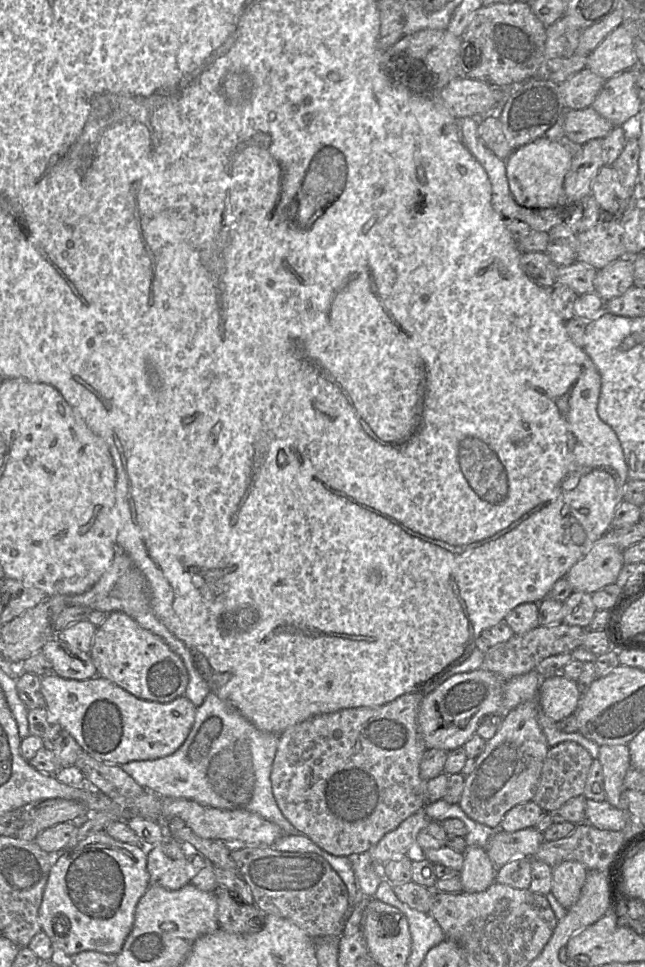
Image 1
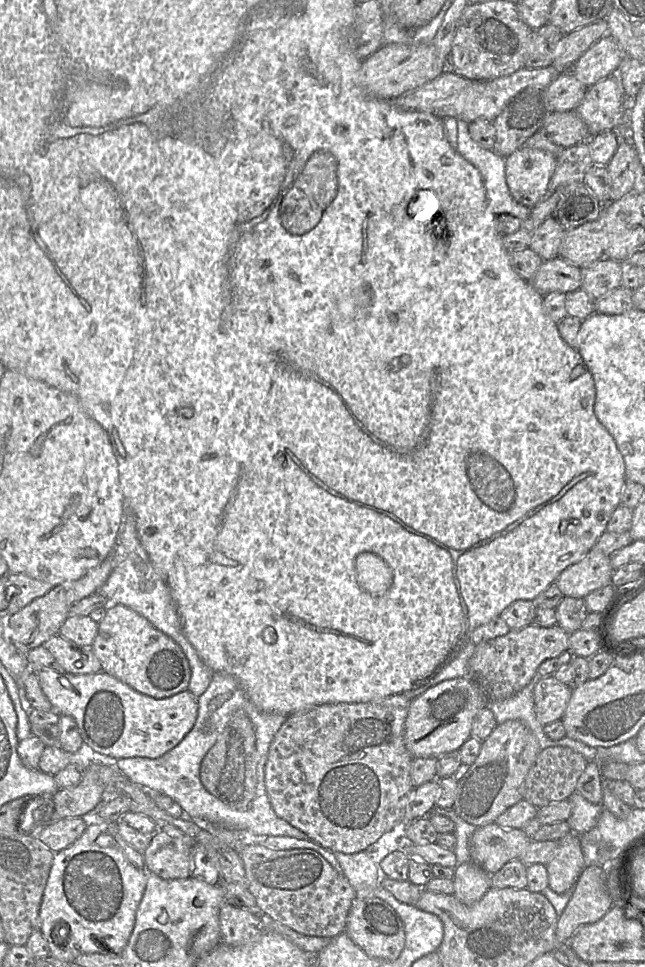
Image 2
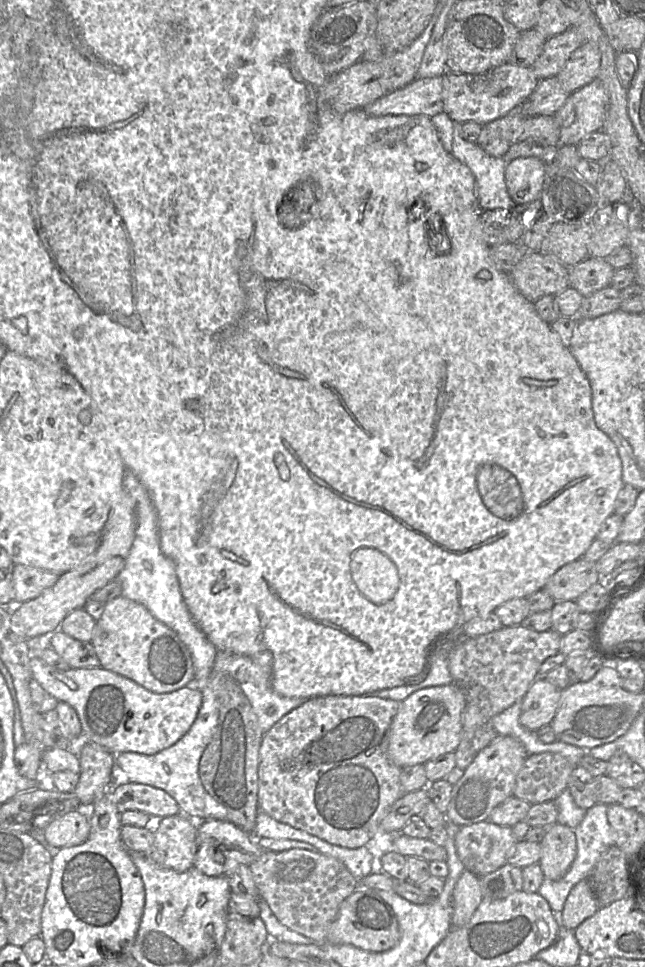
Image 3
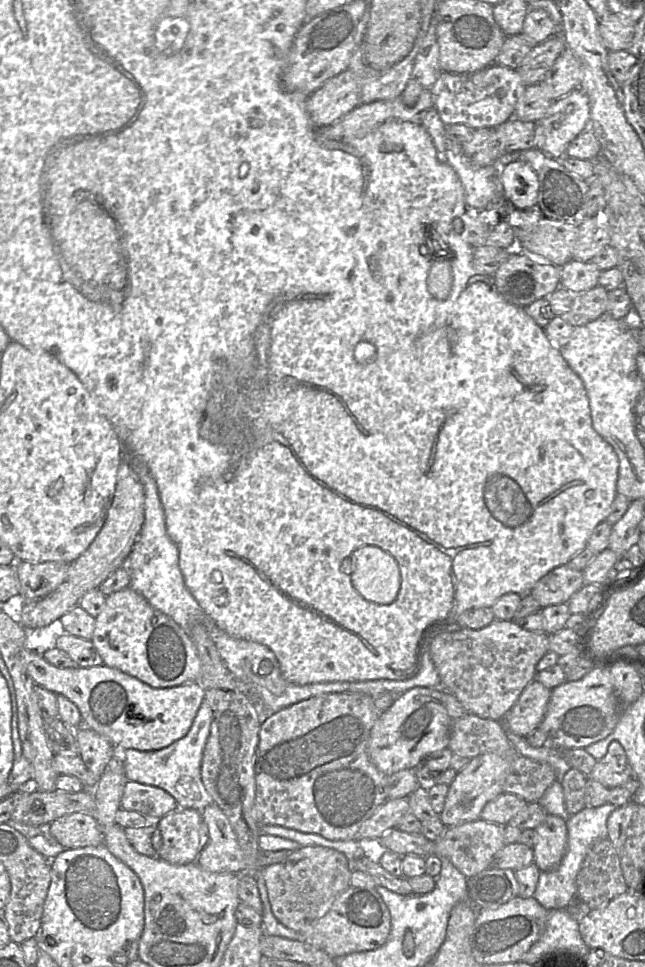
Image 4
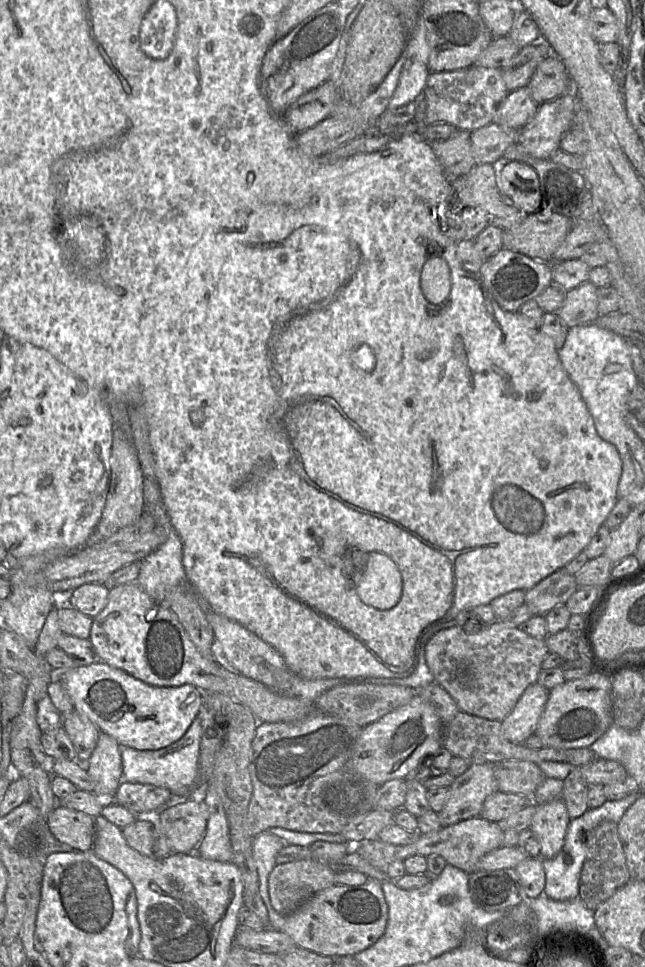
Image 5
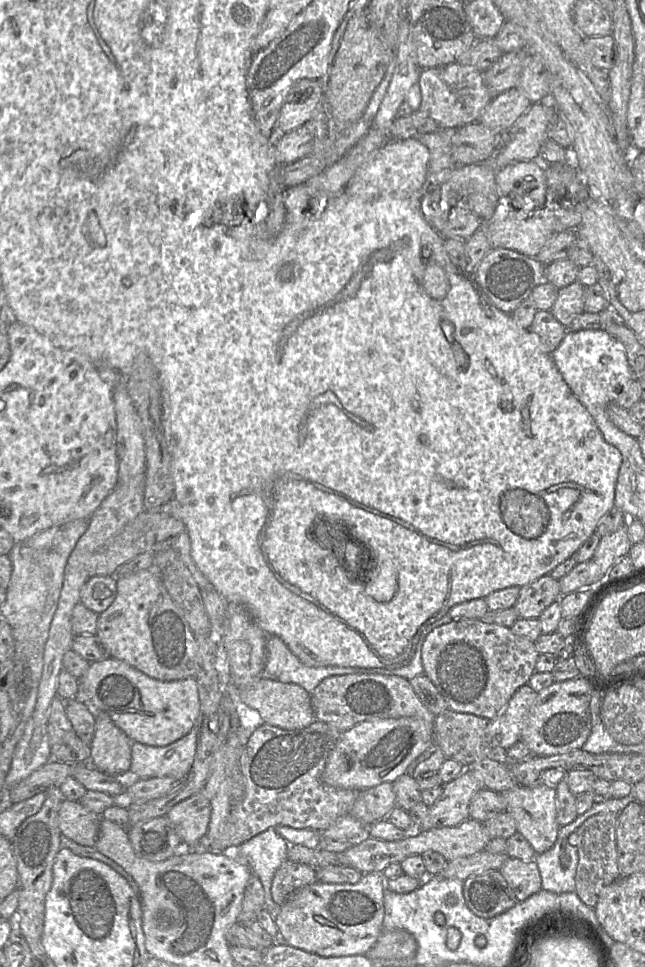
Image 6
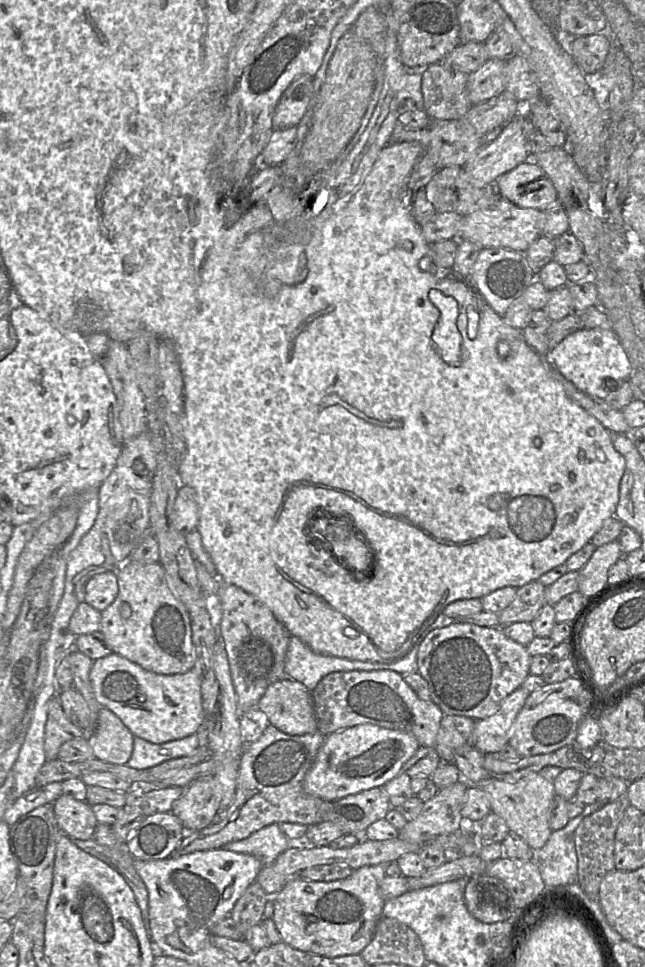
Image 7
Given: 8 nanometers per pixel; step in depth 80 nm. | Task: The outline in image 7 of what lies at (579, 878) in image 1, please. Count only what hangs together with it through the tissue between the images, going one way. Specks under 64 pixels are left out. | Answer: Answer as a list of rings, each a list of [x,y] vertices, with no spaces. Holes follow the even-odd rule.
[[[532,773],[517,781],[504,781],[489,777],[479,784],[491,802],[491,811],[502,817],[510,831],[518,834],[533,850],[541,849],[552,830],[549,826],[550,806],[554,799],[553,783],[539,773]]]

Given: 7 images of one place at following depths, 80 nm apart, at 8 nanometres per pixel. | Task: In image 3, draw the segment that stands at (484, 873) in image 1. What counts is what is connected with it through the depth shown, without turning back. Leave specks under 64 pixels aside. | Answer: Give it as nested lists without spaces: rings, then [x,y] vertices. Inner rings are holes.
[[[464,870],[453,890],[451,927],[461,927],[467,924],[481,901],[479,877]]]

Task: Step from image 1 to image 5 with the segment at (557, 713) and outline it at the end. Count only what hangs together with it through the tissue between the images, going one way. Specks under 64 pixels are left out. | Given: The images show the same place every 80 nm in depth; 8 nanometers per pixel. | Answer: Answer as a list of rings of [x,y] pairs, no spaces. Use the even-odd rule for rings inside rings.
[[[538,683],[525,689],[513,710],[501,721],[503,735],[508,741],[521,744],[535,734],[549,691]]]

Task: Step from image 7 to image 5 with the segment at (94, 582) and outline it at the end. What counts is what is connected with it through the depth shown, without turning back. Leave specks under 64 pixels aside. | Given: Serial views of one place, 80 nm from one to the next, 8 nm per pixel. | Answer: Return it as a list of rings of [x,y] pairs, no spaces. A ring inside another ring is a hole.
[[[86,583],[73,590],[67,597],[60,597],[59,604],[68,604],[94,618],[105,608],[109,591],[104,583]]]

